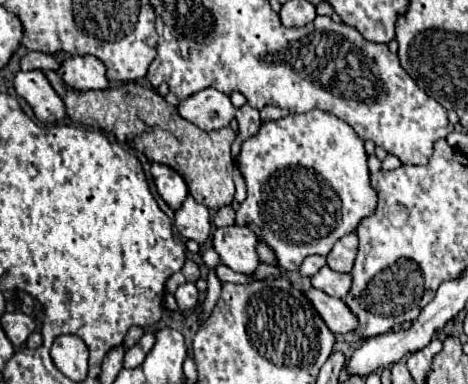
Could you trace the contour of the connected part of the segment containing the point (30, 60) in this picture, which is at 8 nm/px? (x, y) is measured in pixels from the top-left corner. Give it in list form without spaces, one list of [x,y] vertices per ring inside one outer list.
[[[27,52],[21,58],[21,70],[57,70],[59,62],[43,52]]]

